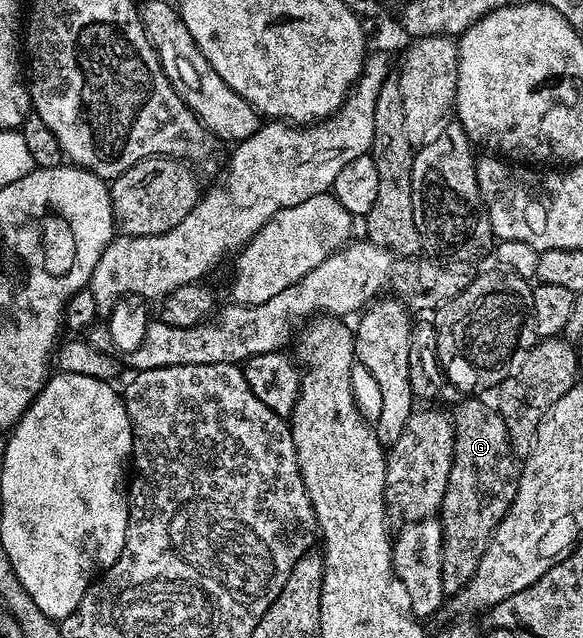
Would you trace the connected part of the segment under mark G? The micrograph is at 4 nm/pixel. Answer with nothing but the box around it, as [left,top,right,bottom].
[439,398,519,597]

